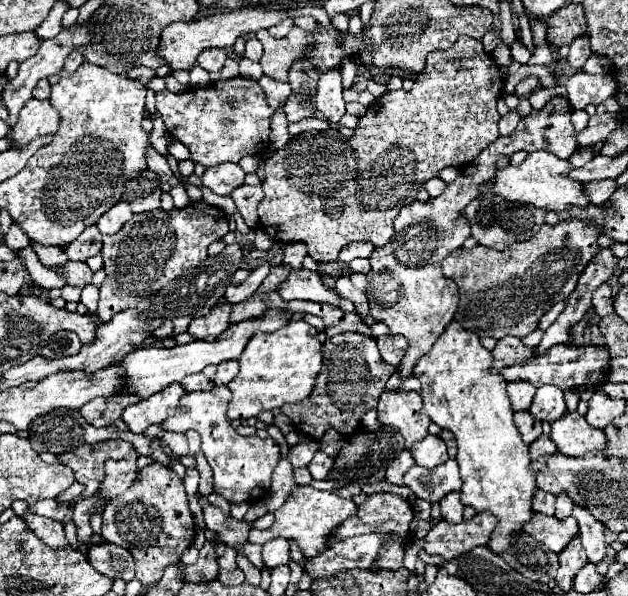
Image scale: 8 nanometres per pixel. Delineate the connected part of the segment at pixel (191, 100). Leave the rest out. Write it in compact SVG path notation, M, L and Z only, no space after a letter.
M235 77L235 79L211 83L207 87L191 87L183 93L171 93L165 89L161 93L155 93L155 97L157 97L155 113L165 121L169 135L179 139L191 151L191 159L195 163L201 163L205 167L213 167L225 161L237 163L245 155L259 155L269 149L269 123L275 111L267 103L265 91L255 79Z

